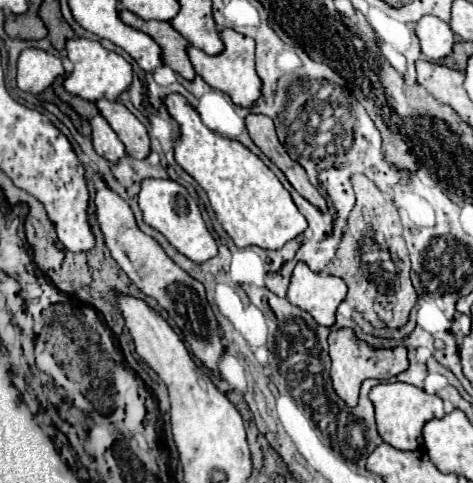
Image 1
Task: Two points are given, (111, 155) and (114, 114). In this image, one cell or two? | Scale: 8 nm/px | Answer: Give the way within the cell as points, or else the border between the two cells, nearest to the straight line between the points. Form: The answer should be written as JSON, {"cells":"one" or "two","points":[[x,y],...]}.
{"cells":"two","points":[[99,114],[106,119],[108,125],[112,126],[114,133],[122,141],[127,156]]}

